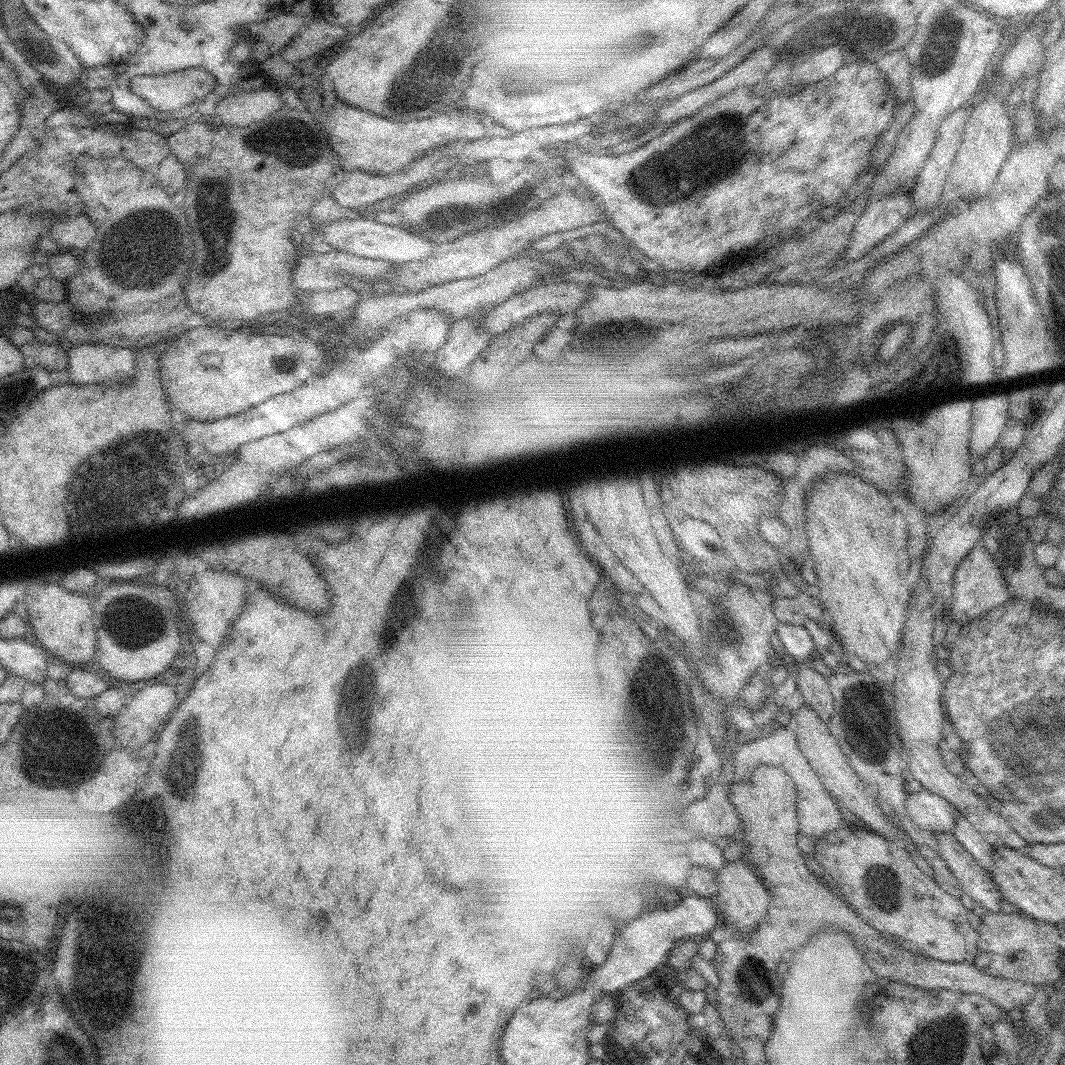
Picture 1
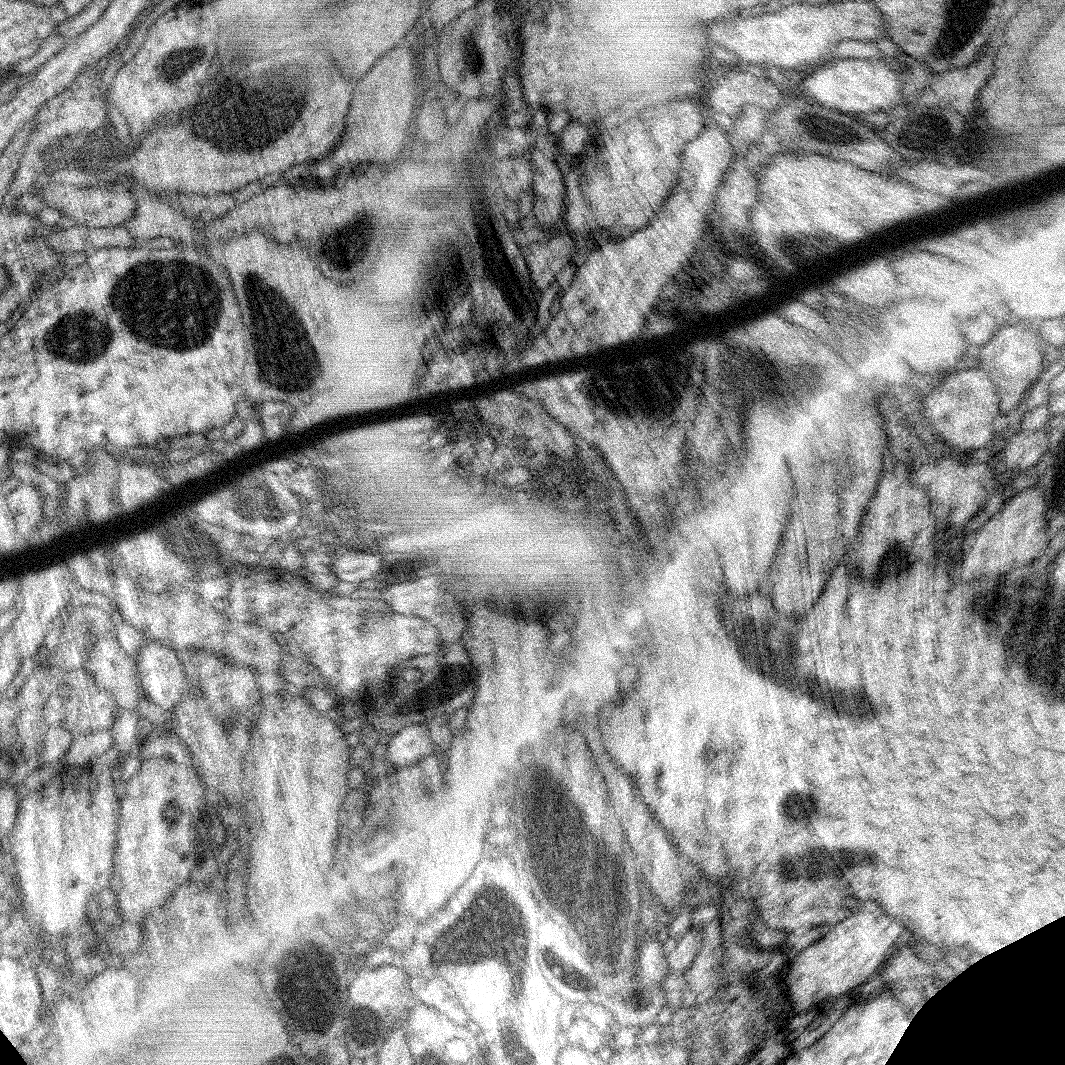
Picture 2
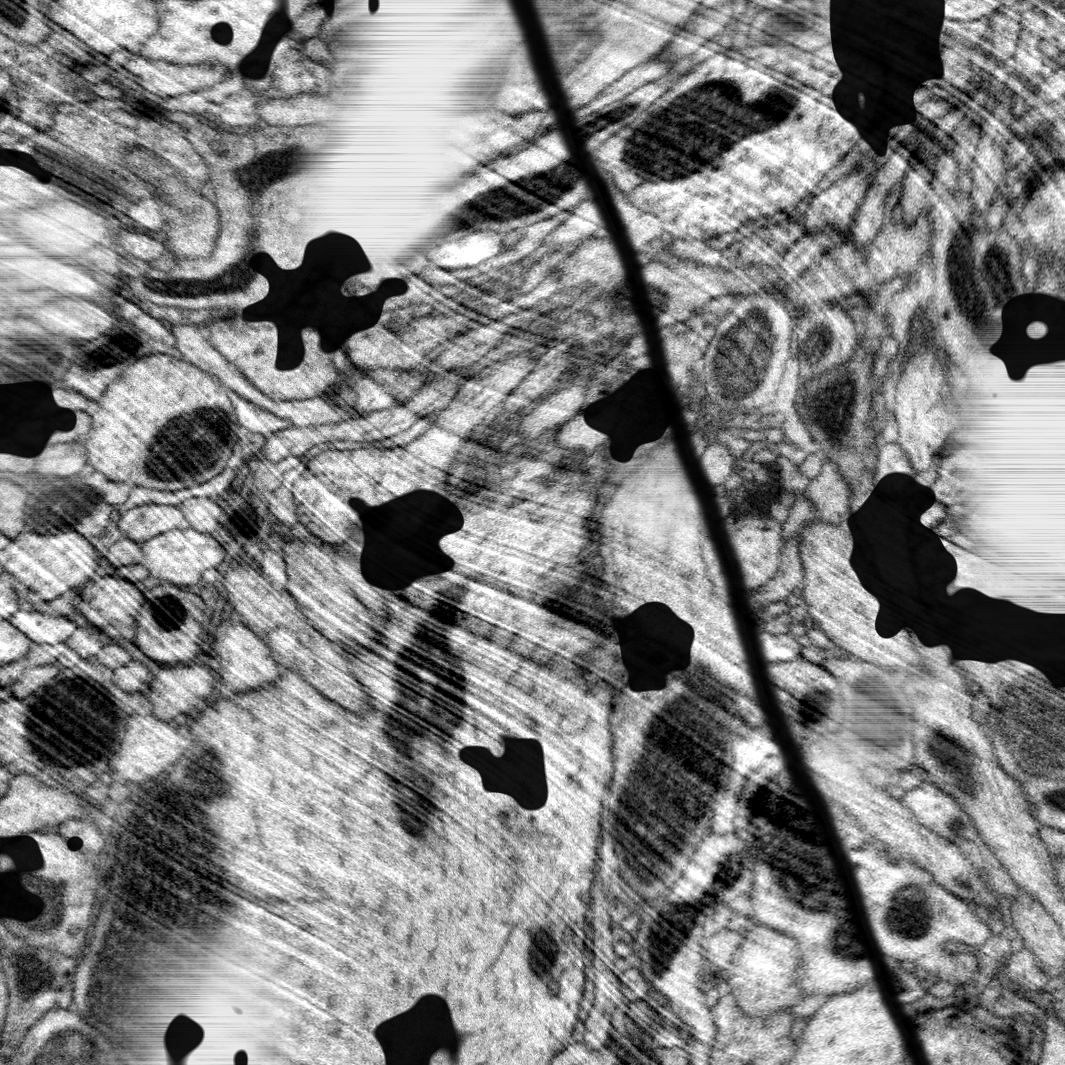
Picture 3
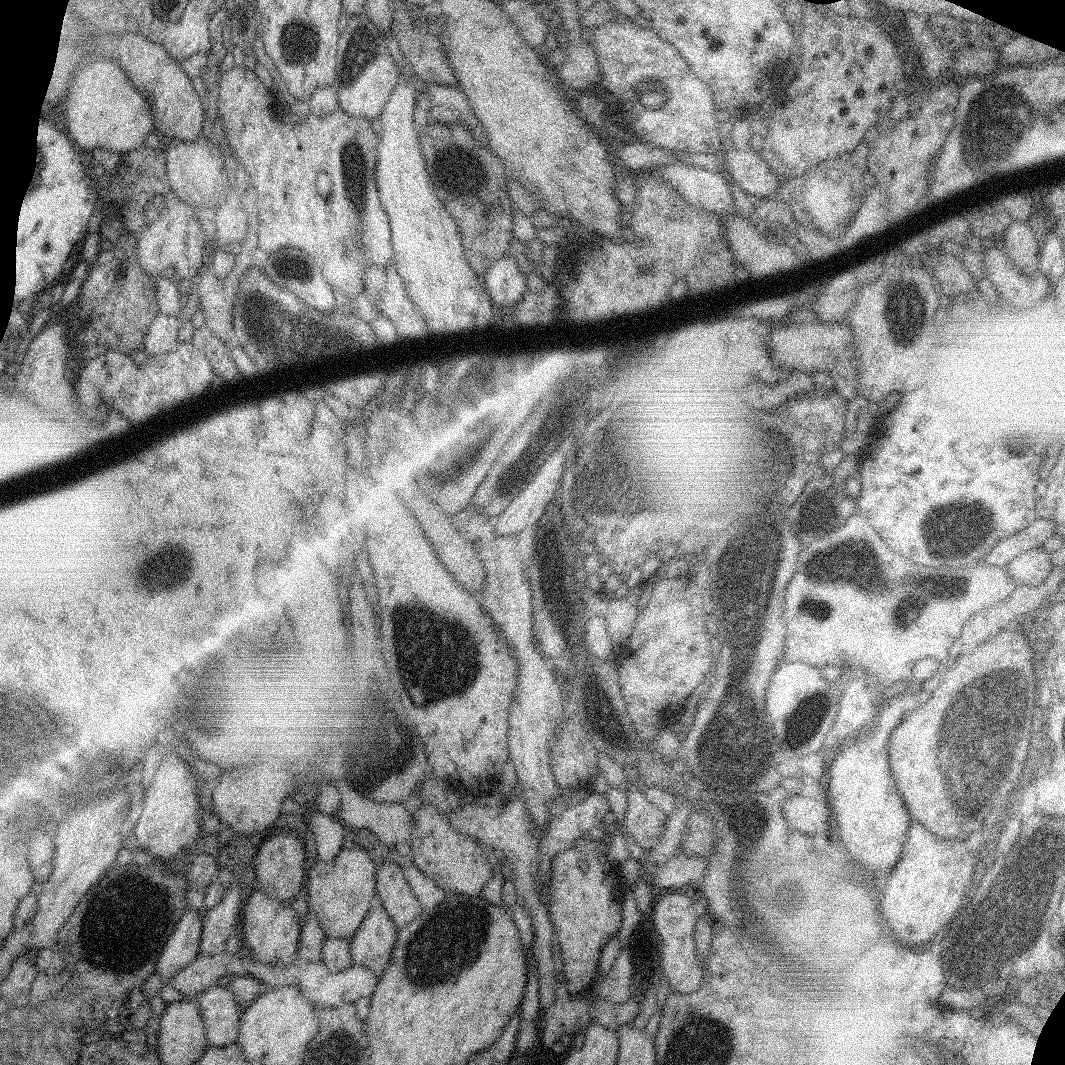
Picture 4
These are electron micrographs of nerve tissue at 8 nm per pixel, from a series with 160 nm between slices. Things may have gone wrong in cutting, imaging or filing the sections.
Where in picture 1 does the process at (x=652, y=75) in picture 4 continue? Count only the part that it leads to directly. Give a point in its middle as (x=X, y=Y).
(x=979, y=587)

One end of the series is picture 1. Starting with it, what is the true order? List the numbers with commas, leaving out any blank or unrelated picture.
1, 3, 2, 4

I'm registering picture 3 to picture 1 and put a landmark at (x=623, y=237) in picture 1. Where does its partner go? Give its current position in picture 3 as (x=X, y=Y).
(x=628, y=210)

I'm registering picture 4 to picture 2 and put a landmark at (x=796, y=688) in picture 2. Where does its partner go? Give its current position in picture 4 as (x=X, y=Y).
(x=236, y=534)

